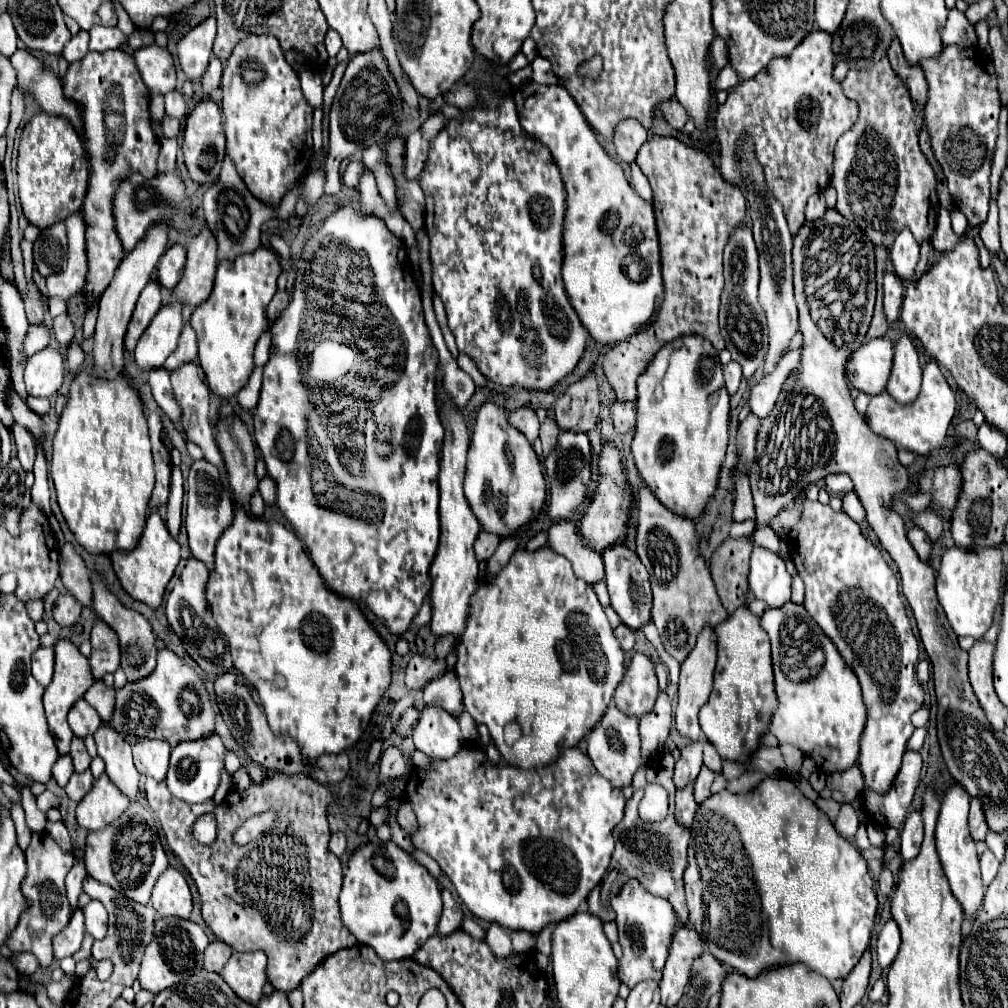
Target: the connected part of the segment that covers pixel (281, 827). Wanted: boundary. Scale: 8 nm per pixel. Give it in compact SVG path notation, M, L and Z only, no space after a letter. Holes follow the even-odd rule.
M308 770L298 776L286 774L268 774L264 782L252 782L246 790L232 788L224 802L214 802L214 798L206 800L206 804L186 804L170 794L166 782L146 780L146 798L150 802L152 812L162 824L170 850L182 860L184 868L194 878L200 900L202 900L202 918L206 926L238 952L246 950L264 950L268 956L268 980L276 990L290 992L300 986L302 978L308 976L322 960L330 954L350 948L356 944L356 938L340 920L338 908L338 892L342 886L342 866L340 860L328 850L330 828L328 828L328 808L330 802L336 800L336 794L330 786L312 778ZM278 810L280 822L278 826L266 834L260 842L252 842L250 846L236 846L232 842L232 832L238 824L258 812ZM200 814L214 814L218 820L218 838L210 846L200 846L192 836L192 824Z

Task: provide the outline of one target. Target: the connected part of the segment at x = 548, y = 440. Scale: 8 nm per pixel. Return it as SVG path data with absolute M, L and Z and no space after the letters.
M546 418L546 422L540 424L540 440L542 440L542 448L544 448L544 456L548 456L548 452L554 452L556 442L560 436L560 428L556 424L556 420Z

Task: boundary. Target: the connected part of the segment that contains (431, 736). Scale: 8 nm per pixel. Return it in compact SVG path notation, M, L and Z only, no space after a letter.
M438 704L424 706L412 738L416 748L430 758L452 758L464 744L458 718Z

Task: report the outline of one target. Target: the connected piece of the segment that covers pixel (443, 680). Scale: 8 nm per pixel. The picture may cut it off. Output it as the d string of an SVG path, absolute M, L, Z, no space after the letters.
M448 672L448 674L444 674L444 676L426 684L424 704L430 704L434 700L440 702L444 708L454 710L458 714L466 712L466 708L462 704L462 692L460 692L460 686L458 686L458 678L452 672Z

